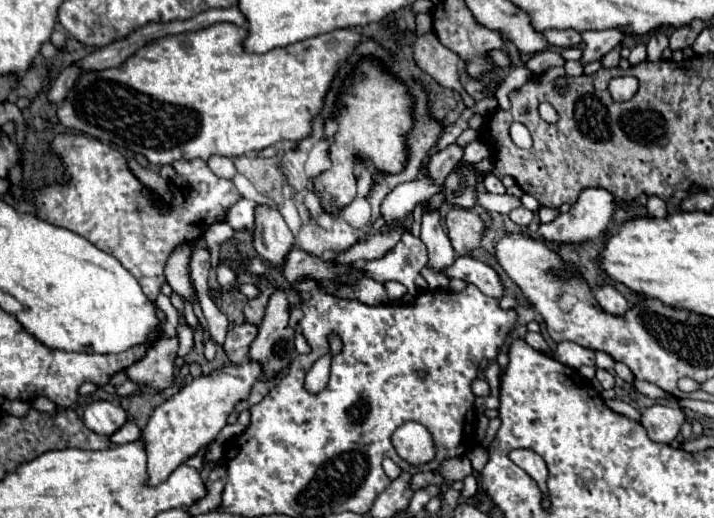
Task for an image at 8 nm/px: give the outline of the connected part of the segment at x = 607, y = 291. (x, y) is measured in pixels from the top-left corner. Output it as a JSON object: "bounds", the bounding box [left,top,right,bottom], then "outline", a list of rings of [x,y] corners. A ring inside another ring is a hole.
{"bounds":[595,285,627,317],"outline":[[[611,285],[599,287],[597,293],[595,293],[595,299],[597,299],[599,307],[601,307],[605,313],[609,313],[609,315],[621,317],[621,315],[625,315],[625,311],[627,311],[627,301],[625,301],[625,297],[623,297],[617,289],[613,289]]]}

